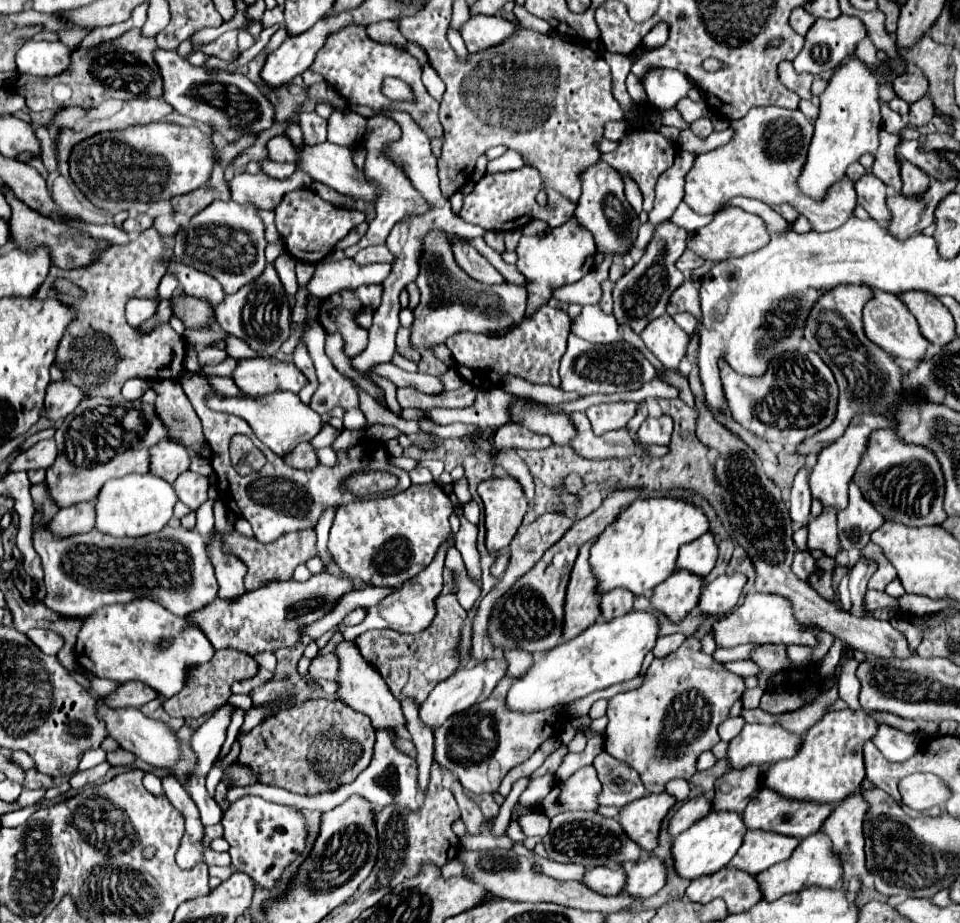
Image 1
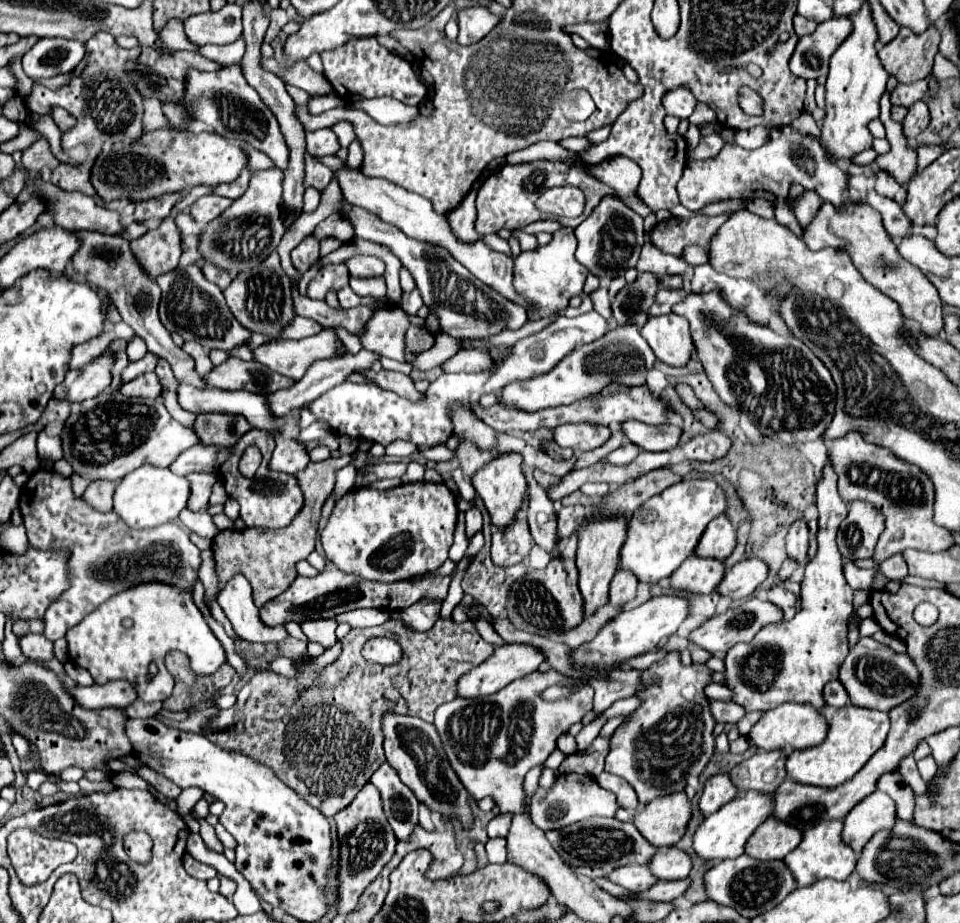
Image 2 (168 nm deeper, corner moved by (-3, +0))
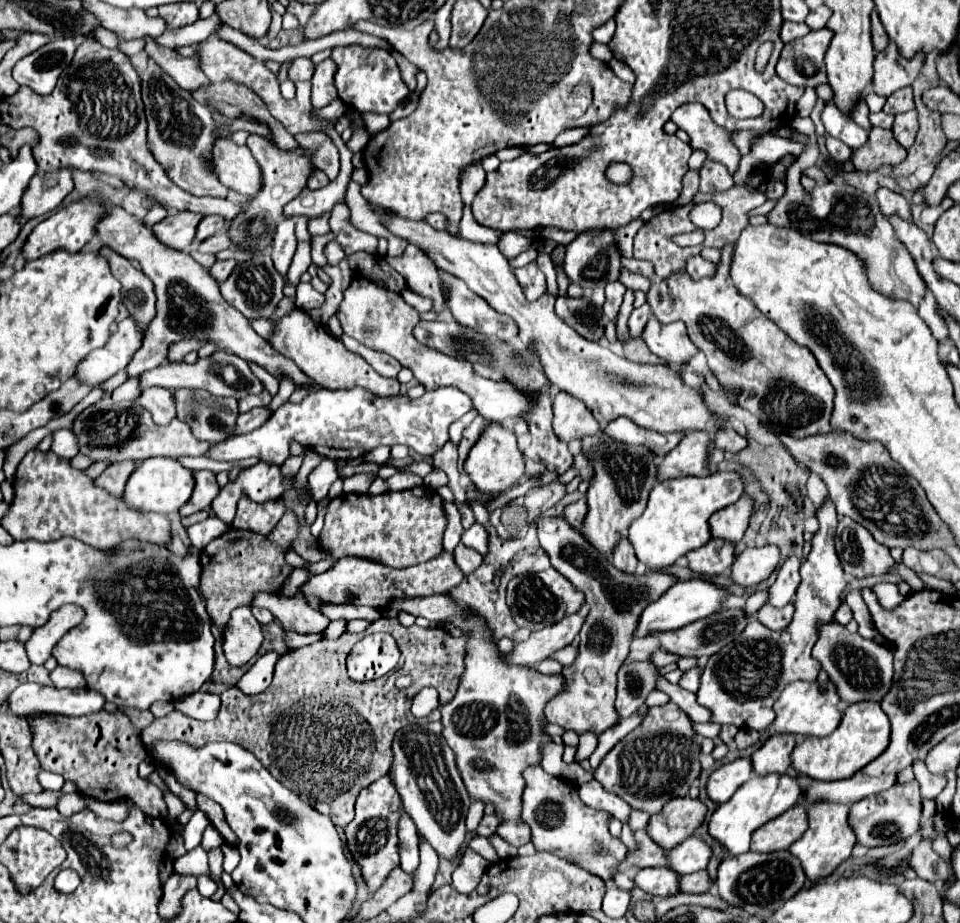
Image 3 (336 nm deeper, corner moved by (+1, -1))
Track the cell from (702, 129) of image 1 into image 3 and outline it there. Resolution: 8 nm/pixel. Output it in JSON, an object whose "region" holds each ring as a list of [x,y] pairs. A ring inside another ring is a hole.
{"region":[[[706,160],[700,170],[700,192],[726,192],[734,186],[730,174],[726,174],[724,166]]]}

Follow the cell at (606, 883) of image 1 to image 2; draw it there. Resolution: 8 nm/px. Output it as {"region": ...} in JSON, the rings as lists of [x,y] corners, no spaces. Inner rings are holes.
{"region":[[[624,865],[624,867],[616,867],[612,873],[606,875],[606,879],[610,879],[612,883],[638,893],[648,889],[650,885],[656,883],[656,879],[652,877],[652,873],[646,869],[646,865]]]}

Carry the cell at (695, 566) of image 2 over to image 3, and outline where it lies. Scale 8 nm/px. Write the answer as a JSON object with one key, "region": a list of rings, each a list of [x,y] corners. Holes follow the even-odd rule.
{"region":[[[712,538],[706,542],[706,546],[700,546],[698,550],[692,550],[686,554],[690,560],[690,568],[702,576],[716,576],[726,572],[736,558],[736,544]]]}

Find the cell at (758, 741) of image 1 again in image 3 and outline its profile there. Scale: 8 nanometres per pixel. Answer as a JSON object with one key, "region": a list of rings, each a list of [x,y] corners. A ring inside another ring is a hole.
{"region":[[[792,682],[782,692],[780,700],[774,704],[776,720],[772,722],[774,732],[792,732],[792,734],[806,734],[806,736],[826,736],[836,730],[836,726],[842,720],[842,710],[838,708],[840,696],[832,682],[824,686],[824,692],[820,688],[822,684],[816,682]]]}

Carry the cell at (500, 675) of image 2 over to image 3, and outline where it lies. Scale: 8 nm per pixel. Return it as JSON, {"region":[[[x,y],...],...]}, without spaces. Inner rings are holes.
{"region":[[[584,612],[570,614],[568,618],[562,618],[558,624],[546,626],[544,630],[530,634],[530,638],[526,642],[516,642],[512,654],[508,654],[506,660],[510,664],[518,664],[518,666],[534,666],[534,664],[546,660],[552,652],[572,644],[572,640],[578,636],[582,624],[584,624]]]}

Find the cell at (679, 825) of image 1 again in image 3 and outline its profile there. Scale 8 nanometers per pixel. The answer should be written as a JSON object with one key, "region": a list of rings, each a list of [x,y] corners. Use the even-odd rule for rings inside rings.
{"region":[[[738,758],[734,762],[716,768],[708,780],[708,794],[716,804],[724,804],[750,776],[754,774],[750,758]]]}

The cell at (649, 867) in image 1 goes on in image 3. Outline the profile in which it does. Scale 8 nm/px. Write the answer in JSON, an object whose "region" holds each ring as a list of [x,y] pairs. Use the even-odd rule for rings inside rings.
{"region":[[[690,836],[676,848],[668,852],[672,870],[678,870],[678,874],[692,874],[698,870],[704,870],[712,858],[712,848],[696,836]]]}

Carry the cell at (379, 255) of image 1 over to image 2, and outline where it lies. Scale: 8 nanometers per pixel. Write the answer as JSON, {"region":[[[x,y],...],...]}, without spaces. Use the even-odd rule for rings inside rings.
{"region":[[[356,255],[352,259],[346,261],[350,275],[356,277],[376,277],[376,275],[384,275],[384,261],[372,255]]]}

